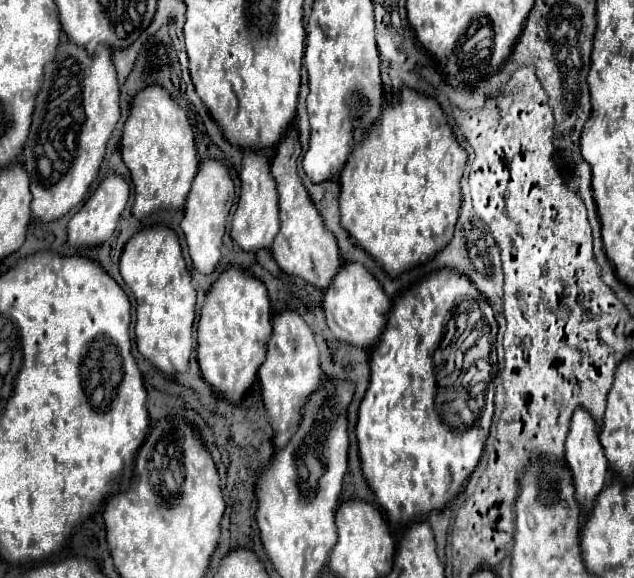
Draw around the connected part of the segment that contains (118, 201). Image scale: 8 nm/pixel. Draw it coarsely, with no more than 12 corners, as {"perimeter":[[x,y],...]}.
{"perimeter":[[104,178],[68,222],[68,242],[98,246],[112,236],[130,188]]}

